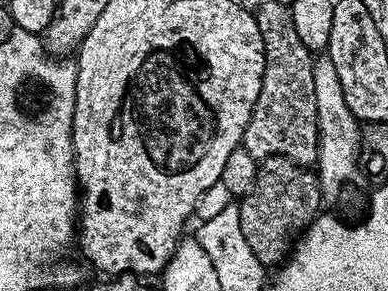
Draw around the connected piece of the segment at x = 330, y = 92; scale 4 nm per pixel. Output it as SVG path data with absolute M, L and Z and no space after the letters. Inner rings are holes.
M326 57L315 59L313 65L313 93L317 93L317 121L319 122L319 158L317 174L324 206L330 207L343 195L347 183L351 187L363 187L369 182L361 166L363 132L360 120L345 105L345 93L341 89L341 77L333 69L333 61Z

